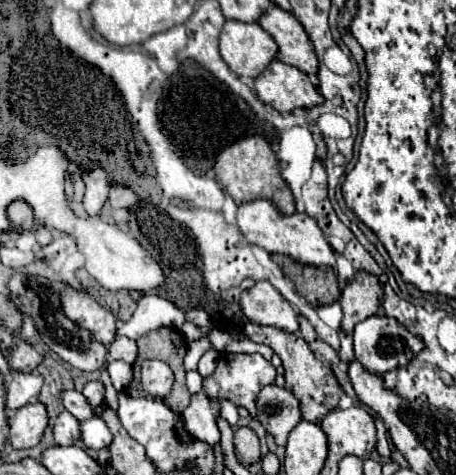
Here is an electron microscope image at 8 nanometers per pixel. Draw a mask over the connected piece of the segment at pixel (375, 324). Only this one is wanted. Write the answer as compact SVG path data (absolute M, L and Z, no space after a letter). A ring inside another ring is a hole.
M373 315L361 323L355 325L355 333L353 333L353 339L355 339L355 357L357 361L371 373L385 373L385 371L391 371L391 369L397 369L397 367L405 367L409 365L417 353L421 353L425 349L425 343L419 335L407 331L397 319L393 317L387 317L387 315Z

